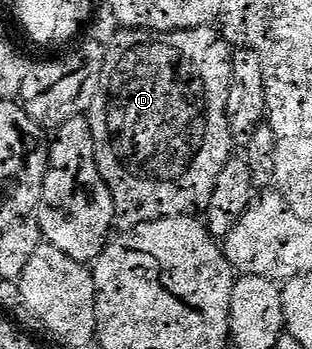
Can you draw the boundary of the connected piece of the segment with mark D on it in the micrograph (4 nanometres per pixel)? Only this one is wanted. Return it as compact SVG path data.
M126 28L118 31L120 34L110 43L106 43L105 49L107 56L105 58L105 64L103 65L103 71L101 72L101 88L97 92L95 98L111 98L111 102L105 102L105 104L111 104L111 108L105 108L105 126L107 126L107 132L117 132L119 136L107 136L109 138L109 146L111 146L111 152L113 152L113 158L115 162L107 162L103 164L101 168L127 168L129 172L137 174L137 176L151 176L151 178L175 178L179 176L189 160L193 158L193 154L201 154L201 142L203 142L203 136L205 136L205 124L199 124L201 118L203 118L203 110L205 110L205 96L203 96L203 82L201 82L201 76L197 72L197 68L179 52L179 50L173 50L169 46L153 46L153 44L139 44L137 48L137 30L128 30Z

